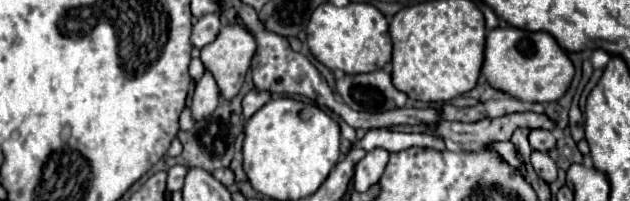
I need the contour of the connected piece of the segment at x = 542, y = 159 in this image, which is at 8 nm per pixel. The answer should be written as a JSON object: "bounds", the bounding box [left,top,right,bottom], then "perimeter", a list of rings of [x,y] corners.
{"bounds":[531,152,557,182],"perimeter":[[[533,152],[531,154],[531,164],[537,172],[539,178],[543,178],[545,182],[553,182],[557,178],[557,166],[553,162],[553,158],[547,152]]]}

